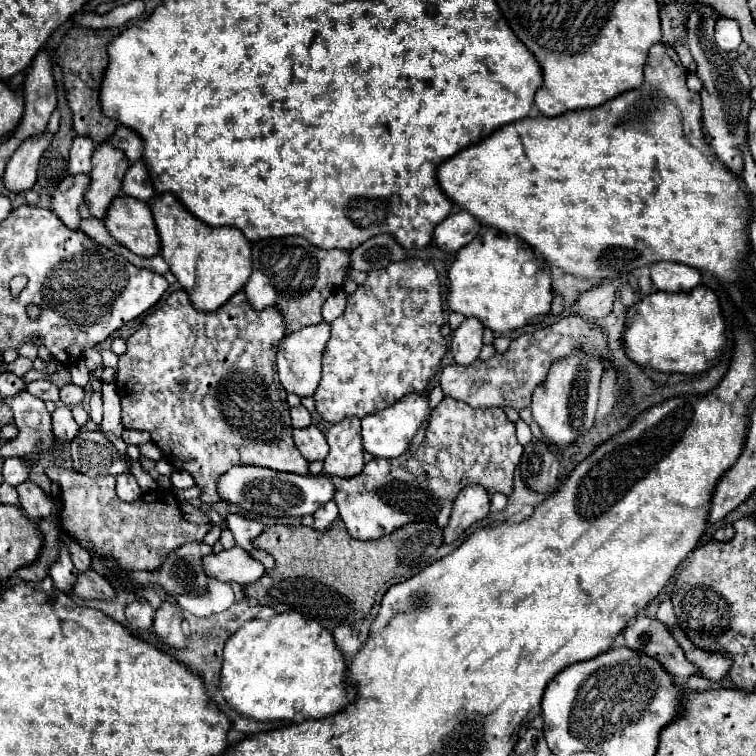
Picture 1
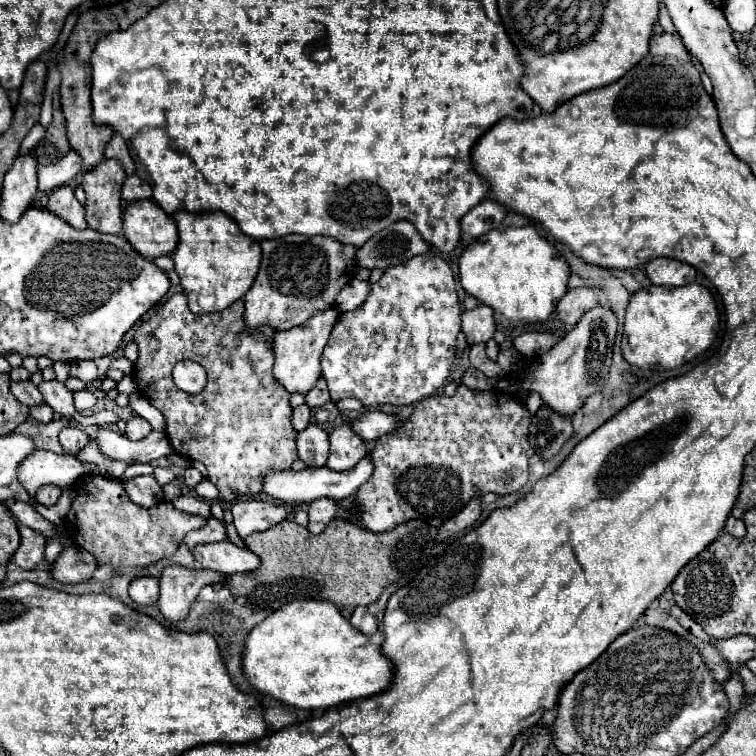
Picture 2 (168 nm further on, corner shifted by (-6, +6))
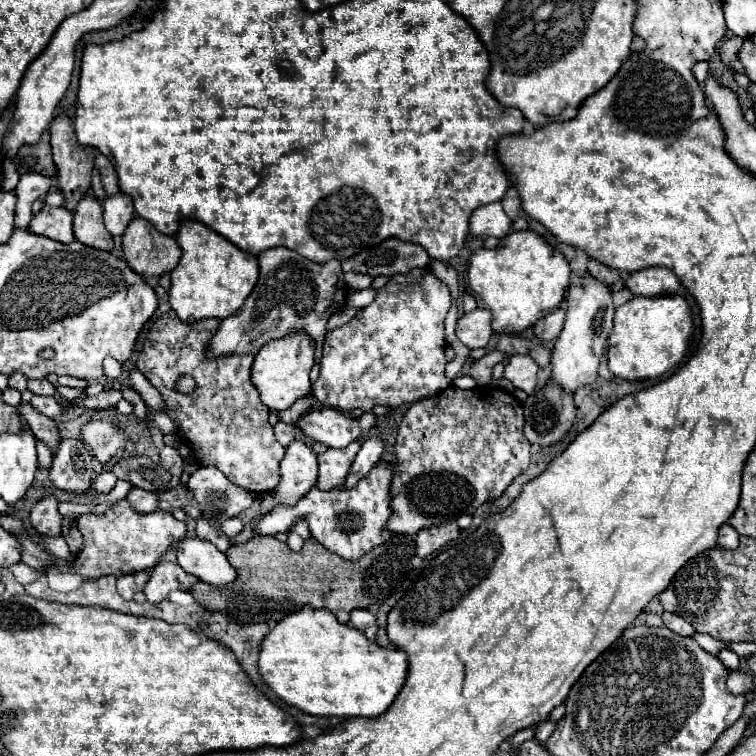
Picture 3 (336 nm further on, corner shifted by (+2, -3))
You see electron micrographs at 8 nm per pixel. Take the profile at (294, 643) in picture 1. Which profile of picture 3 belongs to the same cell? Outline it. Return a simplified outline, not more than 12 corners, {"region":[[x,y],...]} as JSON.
{"region":[[326,609],[266,635],[258,669],[288,705],[376,717],[408,675]]}

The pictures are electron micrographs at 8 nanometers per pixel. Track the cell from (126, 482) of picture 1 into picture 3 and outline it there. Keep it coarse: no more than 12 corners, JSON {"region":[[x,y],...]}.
{"region":[[132,487],[126,499],[138,513],[158,509],[158,495]]}

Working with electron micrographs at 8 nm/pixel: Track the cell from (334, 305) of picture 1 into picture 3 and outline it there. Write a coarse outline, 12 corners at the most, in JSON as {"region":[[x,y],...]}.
{"region":[[372,287],[348,295],[348,305],[366,307],[374,301]]}

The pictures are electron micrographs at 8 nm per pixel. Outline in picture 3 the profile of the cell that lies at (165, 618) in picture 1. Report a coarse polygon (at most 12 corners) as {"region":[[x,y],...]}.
{"region":[[160,561],[144,593],[160,603],[174,589],[188,591],[198,579],[180,565]]}

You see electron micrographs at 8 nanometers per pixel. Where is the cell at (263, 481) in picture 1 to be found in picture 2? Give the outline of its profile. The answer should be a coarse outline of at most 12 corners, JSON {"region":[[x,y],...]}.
{"region":[[368,456],[354,468],[268,470],[262,492],[300,506],[354,496],[370,478]]}

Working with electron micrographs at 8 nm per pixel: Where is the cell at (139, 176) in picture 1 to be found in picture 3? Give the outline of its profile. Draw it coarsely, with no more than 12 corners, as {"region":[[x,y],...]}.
{"region":[[122,193],[104,203],[110,235],[122,237],[134,219],[132,199]]}

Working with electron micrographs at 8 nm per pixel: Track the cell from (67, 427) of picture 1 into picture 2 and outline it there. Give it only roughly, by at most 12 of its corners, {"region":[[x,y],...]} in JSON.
{"region":[[64,426],[60,444],[66,454],[76,454],[90,436],[84,430]]}

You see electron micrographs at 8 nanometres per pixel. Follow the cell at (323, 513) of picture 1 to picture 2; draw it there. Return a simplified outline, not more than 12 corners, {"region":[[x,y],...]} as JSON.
{"region":[[320,498],[308,506],[308,530],[320,534],[336,516],[338,504]]}

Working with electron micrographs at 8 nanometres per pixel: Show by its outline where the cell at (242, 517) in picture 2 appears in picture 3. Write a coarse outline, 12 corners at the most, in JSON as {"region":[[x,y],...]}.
{"region":[[378,461],[350,489],[312,487],[276,507],[258,535],[306,519],[346,561],[386,543],[392,465]]}

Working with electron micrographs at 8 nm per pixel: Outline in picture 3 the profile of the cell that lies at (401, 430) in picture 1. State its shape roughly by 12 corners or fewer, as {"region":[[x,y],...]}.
{"region":[[312,407],[296,427],[326,447],[364,439],[376,415],[350,419],[332,407]]}

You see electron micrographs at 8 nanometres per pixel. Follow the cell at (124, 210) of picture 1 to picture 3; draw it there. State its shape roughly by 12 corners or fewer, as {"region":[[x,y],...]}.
{"region":[[134,217],[122,237],[126,263],[144,279],[180,261],[176,239]]}

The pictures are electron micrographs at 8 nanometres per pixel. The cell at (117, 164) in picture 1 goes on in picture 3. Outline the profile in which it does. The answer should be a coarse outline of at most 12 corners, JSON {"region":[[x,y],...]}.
{"region":[[86,195],[74,213],[74,237],[86,247],[114,247],[102,203]]}

